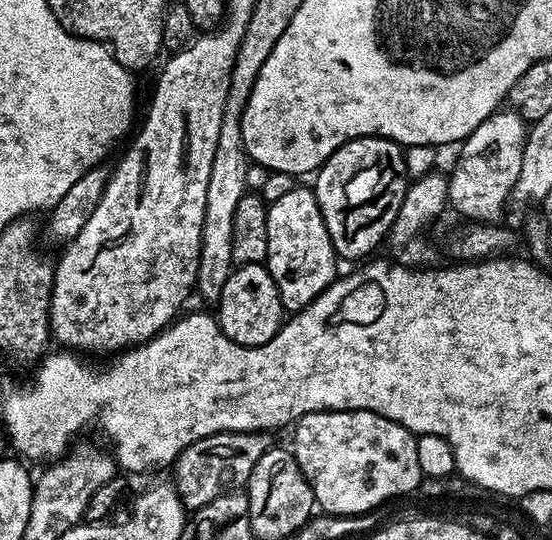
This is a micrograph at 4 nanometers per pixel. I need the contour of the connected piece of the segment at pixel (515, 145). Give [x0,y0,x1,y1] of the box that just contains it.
[447,111,529,223]

